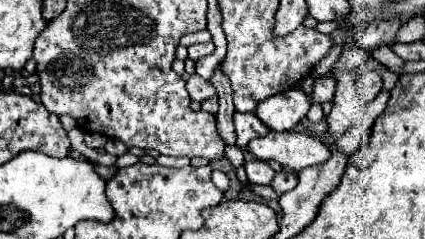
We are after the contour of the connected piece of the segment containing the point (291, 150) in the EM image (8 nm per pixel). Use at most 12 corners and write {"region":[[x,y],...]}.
{"region":[[268,132],[248,150],[290,170],[322,164],[328,148],[300,132]]}

